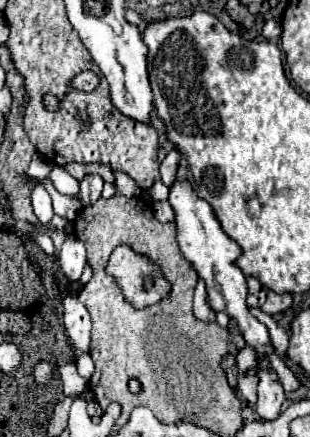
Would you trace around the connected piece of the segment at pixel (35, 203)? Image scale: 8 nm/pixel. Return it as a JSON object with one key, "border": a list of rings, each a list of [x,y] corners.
{"border":[[[38,185],[34,191],[32,191],[32,207],[34,207],[34,215],[42,221],[42,223],[48,223],[52,217],[54,217],[54,211],[52,211],[52,199],[48,195],[48,191]]]}

